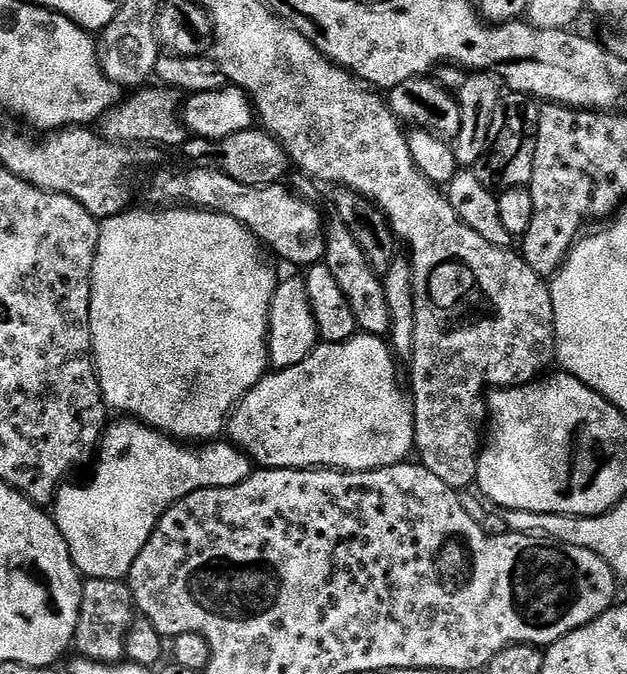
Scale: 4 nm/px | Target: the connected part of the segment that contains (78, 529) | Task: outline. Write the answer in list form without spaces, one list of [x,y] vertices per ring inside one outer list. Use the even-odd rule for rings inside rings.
[[[116,418],[111,421],[104,429],[104,436],[100,439],[98,455],[95,457],[96,473],[92,476],[92,481],[85,488],[75,488],[71,482],[65,482],[60,485],[56,499],[54,501],[54,519],[58,530],[62,534],[62,538],[66,538],[66,546],[70,550],[70,558],[76,563],[76,568],[80,572],[81,577],[93,580],[94,578],[114,578],[115,580],[124,580],[127,577],[130,566],[134,566],[134,558],[138,558],[138,554],[142,554],[142,546],[146,546],[146,542],[150,542],[150,534],[154,534],[154,530],[158,526],[158,522],[166,514],[166,510],[170,510],[170,506],[174,506],[178,500],[186,498],[190,494],[194,494],[199,488],[229,488],[230,486],[238,486],[238,482],[242,482],[246,477],[251,476],[254,471],[254,465],[239,448],[231,443],[208,442],[203,446],[189,446],[187,443],[174,440],[171,436],[166,436],[162,432],[149,428],[148,425],[140,420],[131,418]]]

